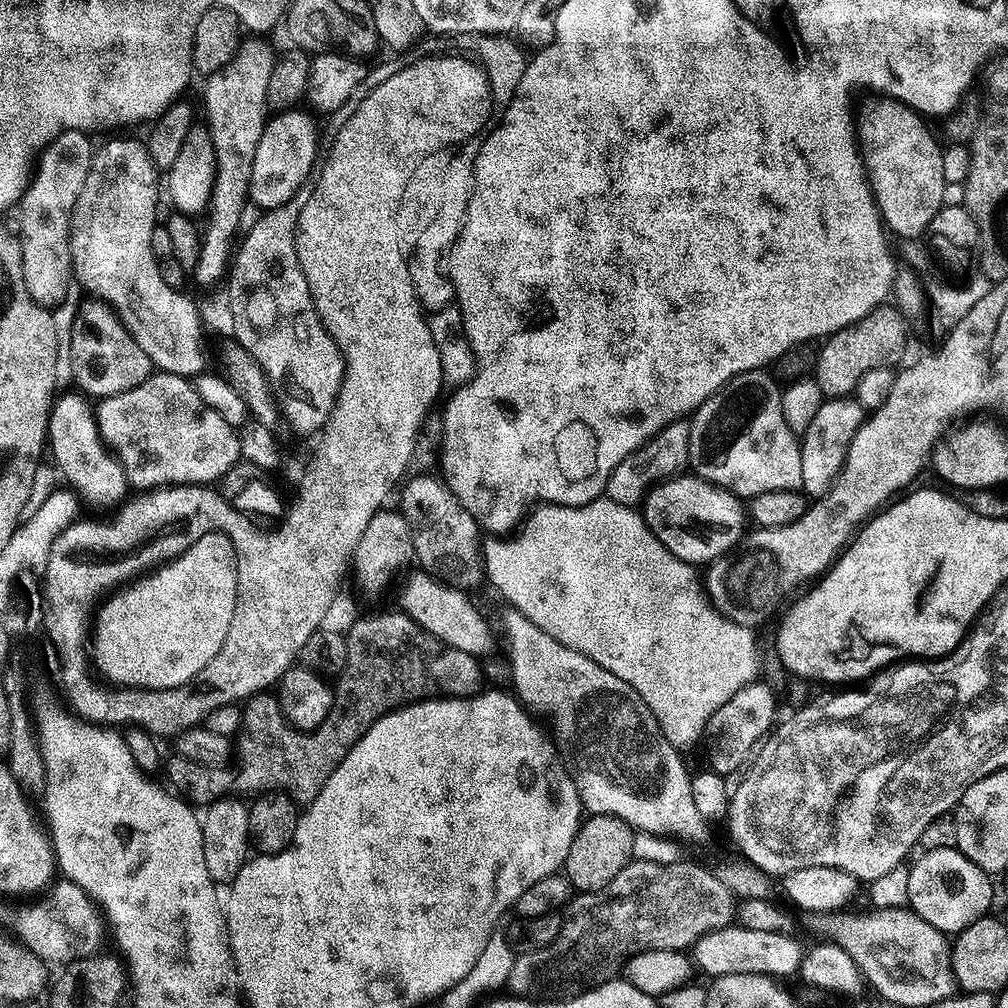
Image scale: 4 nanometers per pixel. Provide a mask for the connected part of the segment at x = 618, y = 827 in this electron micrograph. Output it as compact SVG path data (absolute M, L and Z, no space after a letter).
M592 814L583 821L580 832L570 848L570 854L564 863L562 872L567 876L573 889L580 892L603 893L605 888L622 874L622 870L633 860L634 838L636 832L622 818Z

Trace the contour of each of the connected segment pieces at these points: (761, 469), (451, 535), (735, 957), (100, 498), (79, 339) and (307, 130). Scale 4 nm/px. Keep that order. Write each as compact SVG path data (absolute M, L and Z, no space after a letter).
M767 371L741 372L728 381L690 417L690 454L688 463L695 475L717 488L725 488L737 498L751 498L770 490L802 489L802 454L797 433L786 426L782 415L781 385Z
M439 475L414 476L405 479L399 489L398 510L404 515L412 531L415 563L421 569L468 590L471 584L482 580L484 572L482 529L470 510L466 510L466 506L458 502L458 498Z
M739 926L719 928L710 934L706 934L701 940L697 940L690 949L691 959L695 967L700 968L708 975L708 978L725 976L726 974L762 974L773 978L785 978L784 976L795 977L800 971L802 947L792 936L784 934L766 934L759 930L746 930Z
M83 395L55 397L52 410L48 413L47 447L59 475L69 480L81 501L92 504L116 504L129 495L130 485L120 461L110 451L100 428L96 424L93 405Z
M95 298L85 299L79 305L66 352L72 355L71 379L81 388L77 389L89 397L103 398L129 392L146 382L154 372L150 358L140 349L138 342L134 342L119 313L111 305Z
M277 111L262 130L258 150L254 152L254 171L251 175L250 190L248 191L251 203L257 204L260 210L281 208L283 204L297 199L298 193L296 191L307 182L308 175L310 175L310 180L317 167L316 124L312 121L313 113L300 111Z

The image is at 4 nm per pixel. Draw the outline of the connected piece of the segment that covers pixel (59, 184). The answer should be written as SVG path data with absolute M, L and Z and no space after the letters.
M64 131L41 149L28 188L18 205L21 232L18 239L23 256L23 278L36 304L47 308L53 308L62 301L70 279L68 237L71 235L73 208L92 168L94 144L90 140L91 137L85 132Z

